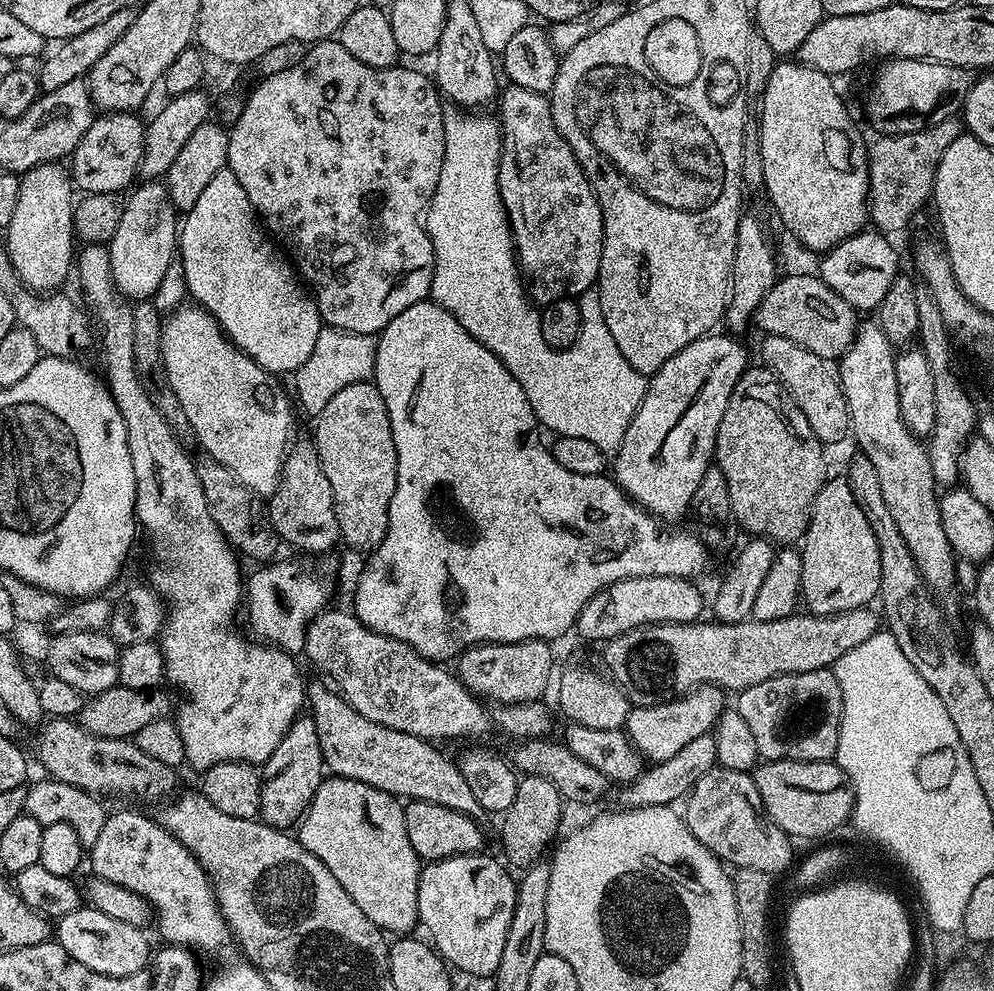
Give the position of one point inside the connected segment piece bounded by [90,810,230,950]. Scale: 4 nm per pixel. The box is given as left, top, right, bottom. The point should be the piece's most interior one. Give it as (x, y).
(132, 850)

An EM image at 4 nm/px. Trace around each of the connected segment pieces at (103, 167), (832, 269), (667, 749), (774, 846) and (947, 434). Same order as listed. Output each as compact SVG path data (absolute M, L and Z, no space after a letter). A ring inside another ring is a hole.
M110 112L93 119L90 130L82 134L82 142L78 142L70 157L72 183L81 193L120 194L132 179L137 179L146 127L145 121L140 121L138 117L130 112Z
M875 230L855 232L853 236L819 257L820 280L826 282L826 286L830 286L830 290L838 294L838 298L846 298L846 302L850 302L850 306L857 313L875 313L882 298L886 298L890 286L894 286L894 278L901 275L900 256L888 240L891 239L885 233Z
M702 684L679 698L665 698L654 704L641 704L628 713L626 731L636 751L648 762L659 762L674 758L682 746L694 742L694 738L711 733L720 713L725 711L725 689L715 684Z
M719 766L711 768L698 778L683 801L682 815L690 834L733 869L749 868L779 874L793 867L793 841L764 813L756 781L749 773Z
M920 286L916 289L918 298L918 342L924 349L926 358L930 362L930 374L934 380L934 424L926 440L930 470L934 482L941 489L947 490L960 480L960 452L973 439L978 428L978 411L972 405L966 389L960 385L958 377L952 373L952 364L948 361L948 344L950 333L942 322L942 314L934 298L928 293L927 288Z

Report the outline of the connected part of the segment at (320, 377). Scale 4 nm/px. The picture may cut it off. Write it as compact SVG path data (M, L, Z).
M321 327L314 351L293 375L294 388L301 406L317 416L325 409L330 398L346 386L369 381L376 371L376 341L373 335L344 332L340 328Z

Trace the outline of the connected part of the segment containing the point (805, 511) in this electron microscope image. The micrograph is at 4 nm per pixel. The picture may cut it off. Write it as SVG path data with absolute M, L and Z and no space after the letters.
M763 366L749 367L742 373L730 394L730 402L726 402L726 414L722 414L722 422L718 426L714 464L726 478L732 515L743 531L745 528L752 532L748 534L753 537L770 540L780 546L792 546L803 541L812 517L812 507L826 479L824 452L825 445L821 444L814 430L810 430L806 414L798 410L794 398L774 373Z

